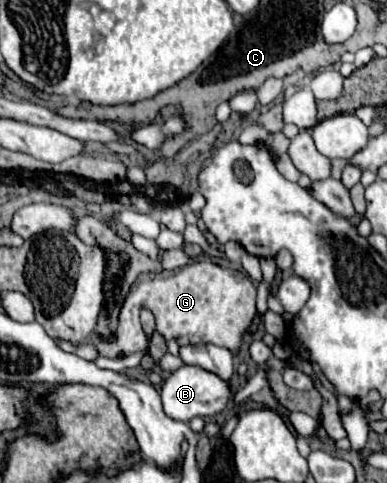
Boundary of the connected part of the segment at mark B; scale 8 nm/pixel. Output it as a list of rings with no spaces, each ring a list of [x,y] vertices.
[[[182,365],[164,381],[160,395],[162,395],[164,411],[168,417],[178,419],[178,421],[190,421],[192,417],[212,417],[212,415],[222,413],[232,397],[232,389],[230,389],[230,381],[220,379],[218,375],[202,367]]]

